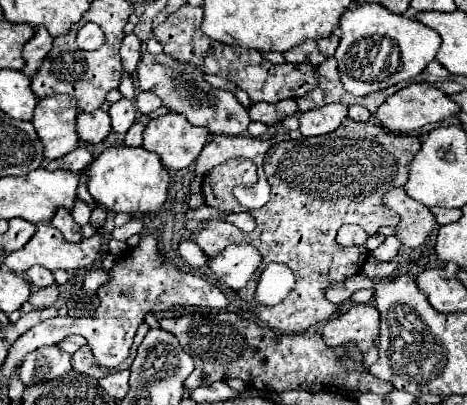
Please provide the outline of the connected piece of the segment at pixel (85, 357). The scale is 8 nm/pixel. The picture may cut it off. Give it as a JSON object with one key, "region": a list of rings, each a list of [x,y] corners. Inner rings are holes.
{"region":[[[82,347],[80,351],[76,351],[72,355],[72,369],[78,371],[78,373],[86,373],[86,375],[92,375],[96,379],[102,377],[102,373],[108,373],[108,369],[100,367],[92,355],[92,351],[88,347]]]}

